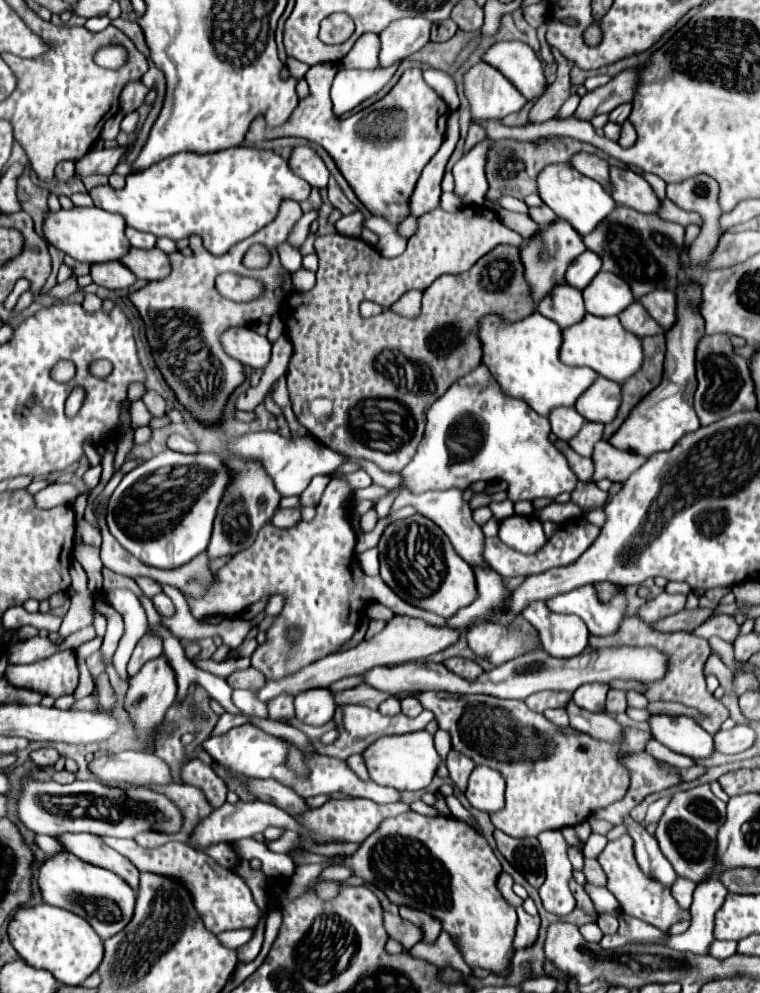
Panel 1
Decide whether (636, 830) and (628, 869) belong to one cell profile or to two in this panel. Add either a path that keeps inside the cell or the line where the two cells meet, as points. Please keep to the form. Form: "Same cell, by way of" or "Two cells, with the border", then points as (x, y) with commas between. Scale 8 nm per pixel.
Two cells, with the border (626, 834), (633, 838), (634, 856), (641, 871), (651, 879), (658, 881), (658, 884), (670, 888)

